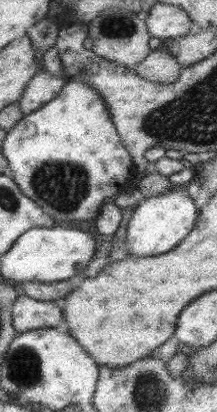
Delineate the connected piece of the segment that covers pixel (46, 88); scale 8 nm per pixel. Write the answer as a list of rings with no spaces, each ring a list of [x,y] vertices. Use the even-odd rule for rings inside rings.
[[[47,71],[35,74],[25,86],[20,97],[20,109],[23,115],[31,114],[48,101],[57,97],[66,82],[60,75],[52,75]]]

